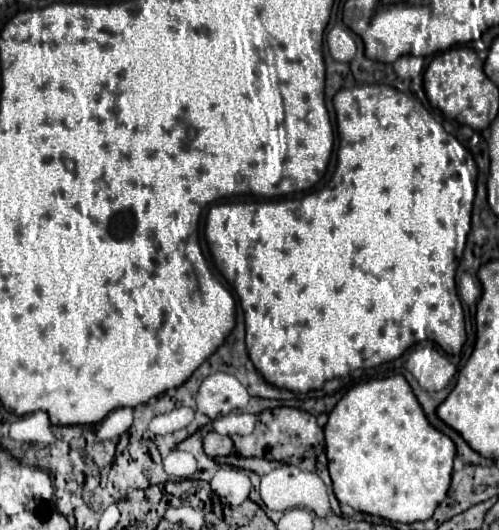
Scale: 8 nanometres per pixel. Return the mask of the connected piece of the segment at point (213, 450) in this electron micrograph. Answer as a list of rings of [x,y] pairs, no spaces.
[[[209,432],[205,438],[203,438],[203,450],[207,456],[211,458],[217,458],[217,456],[227,456],[231,450],[233,450],[233,442],[229,436],[221,436],[217,432]]]

